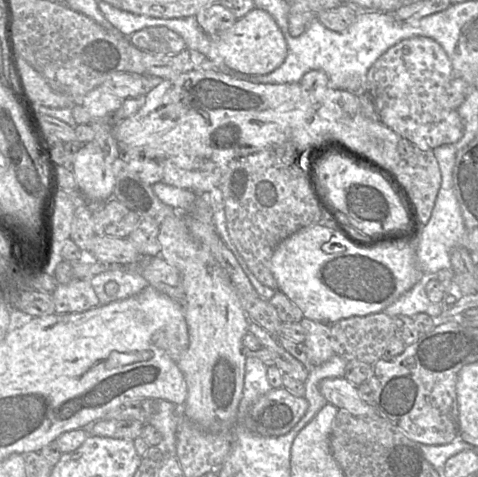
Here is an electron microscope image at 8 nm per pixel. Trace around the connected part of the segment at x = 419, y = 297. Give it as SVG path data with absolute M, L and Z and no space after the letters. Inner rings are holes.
M422 275L421 280L387 307L384 313L394 318L398 316L414 317L419 313L428 314L434 319L438 318L444 309L444 303L435 304L427 298L425 287L431 279L436 279L436 276Z

